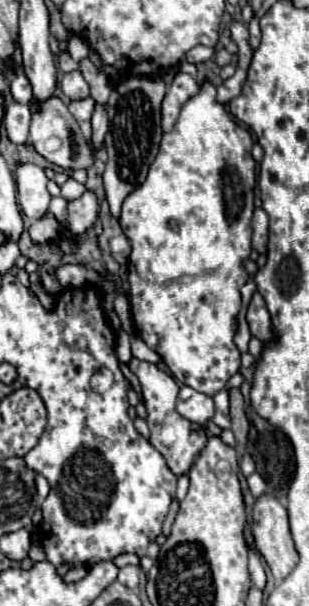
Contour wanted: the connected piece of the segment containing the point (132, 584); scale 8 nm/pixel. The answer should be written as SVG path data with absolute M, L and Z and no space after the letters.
M126 565L120 569L118 573L118 581L130 589L136 589L138 587L138 579L140 579L140 565Z

